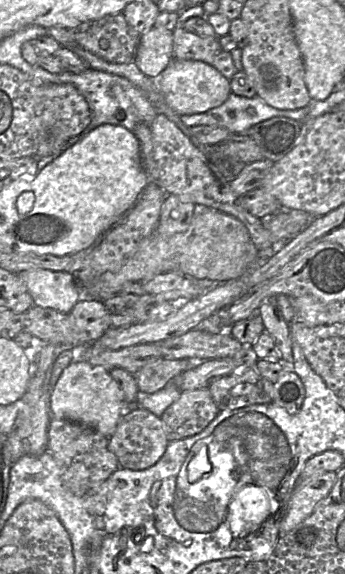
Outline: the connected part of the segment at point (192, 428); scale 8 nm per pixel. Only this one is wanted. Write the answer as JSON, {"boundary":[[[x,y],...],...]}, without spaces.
{"boundary":[[[207,387],[182,391],[179,398],[160,417],[164,424],[167,440],[175,441],[201,432],[219,411]]]}

